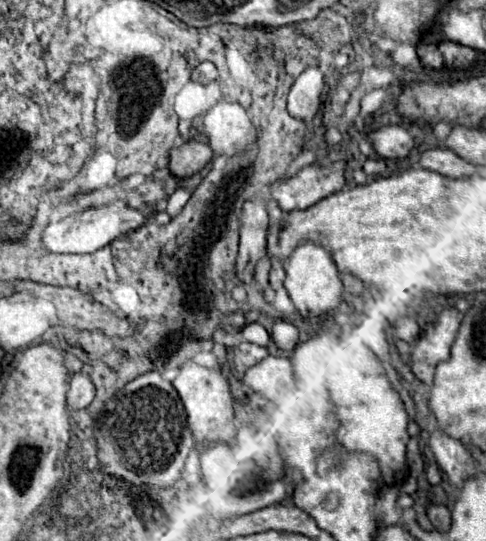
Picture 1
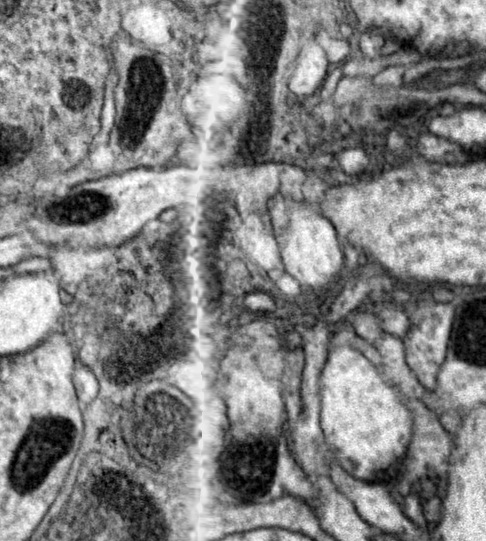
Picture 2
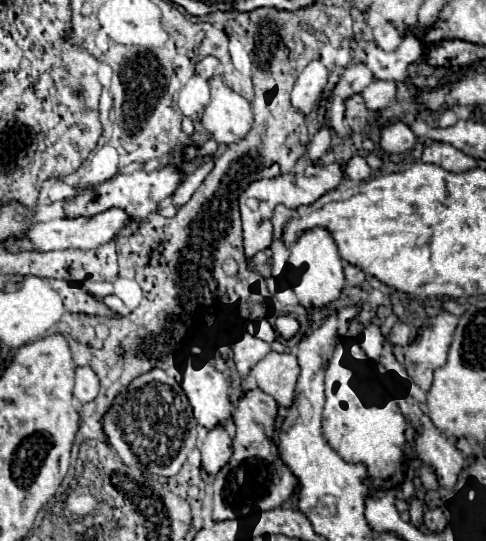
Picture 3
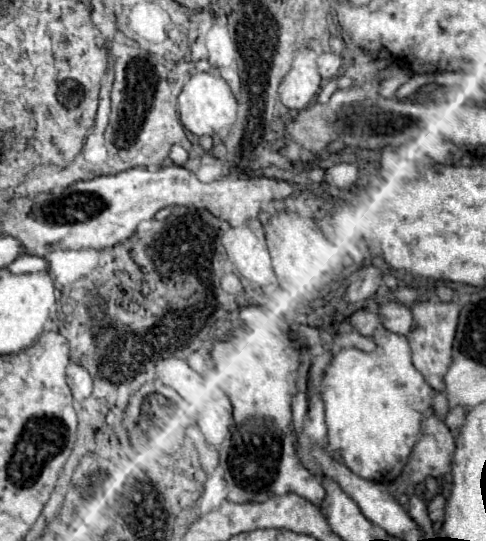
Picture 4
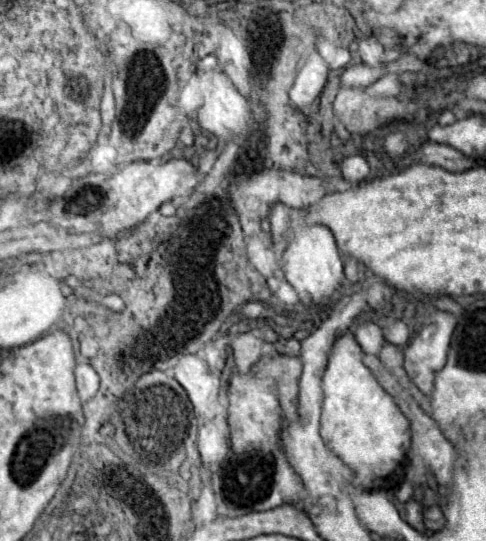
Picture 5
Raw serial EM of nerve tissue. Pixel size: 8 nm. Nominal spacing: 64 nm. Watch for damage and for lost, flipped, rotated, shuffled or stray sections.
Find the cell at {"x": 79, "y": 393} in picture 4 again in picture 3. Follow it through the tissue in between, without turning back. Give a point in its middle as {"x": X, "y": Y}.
{"x": 88, "y": 385}

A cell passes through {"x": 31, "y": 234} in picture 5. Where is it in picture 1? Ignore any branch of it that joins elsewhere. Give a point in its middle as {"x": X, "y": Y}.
{"x": 82, "y": 232}

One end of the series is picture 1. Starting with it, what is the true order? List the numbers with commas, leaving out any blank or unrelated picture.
1, 3, 5, 2, 4

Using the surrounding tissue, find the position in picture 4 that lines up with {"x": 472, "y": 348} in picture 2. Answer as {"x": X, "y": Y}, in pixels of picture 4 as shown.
{"x": 477, "y": 348}

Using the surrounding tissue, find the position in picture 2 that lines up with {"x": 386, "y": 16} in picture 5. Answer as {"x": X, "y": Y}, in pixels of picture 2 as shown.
{"x": 387, "y": 9}

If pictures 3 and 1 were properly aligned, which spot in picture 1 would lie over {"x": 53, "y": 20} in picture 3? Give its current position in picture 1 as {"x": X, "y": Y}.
{"x": 49, "y": 24}

